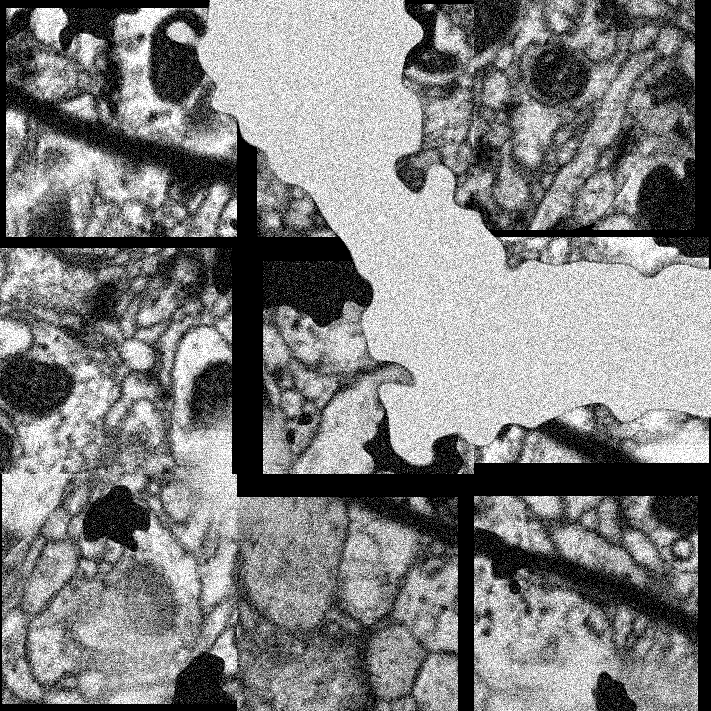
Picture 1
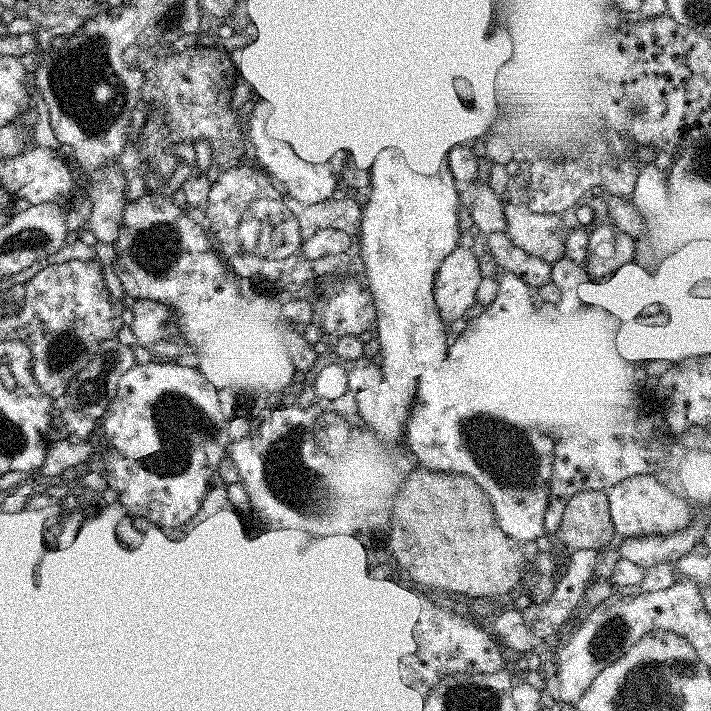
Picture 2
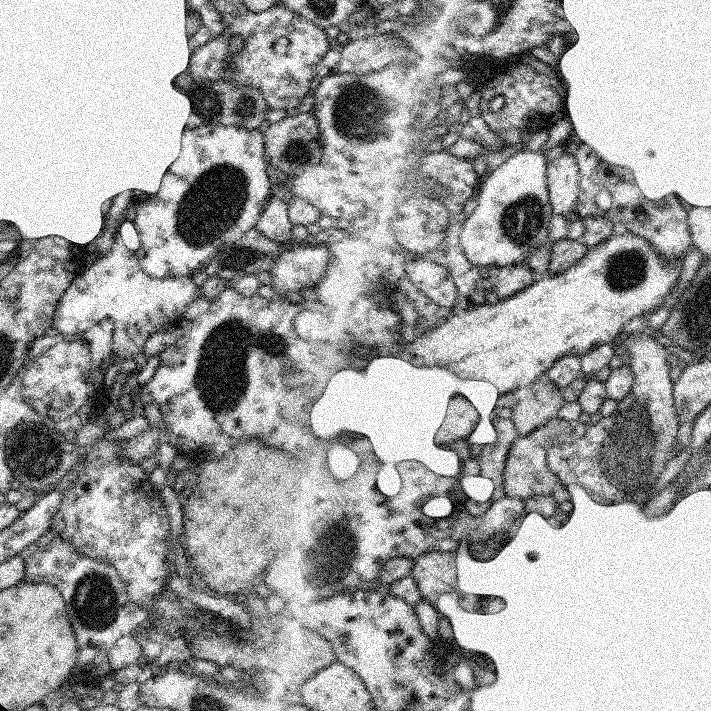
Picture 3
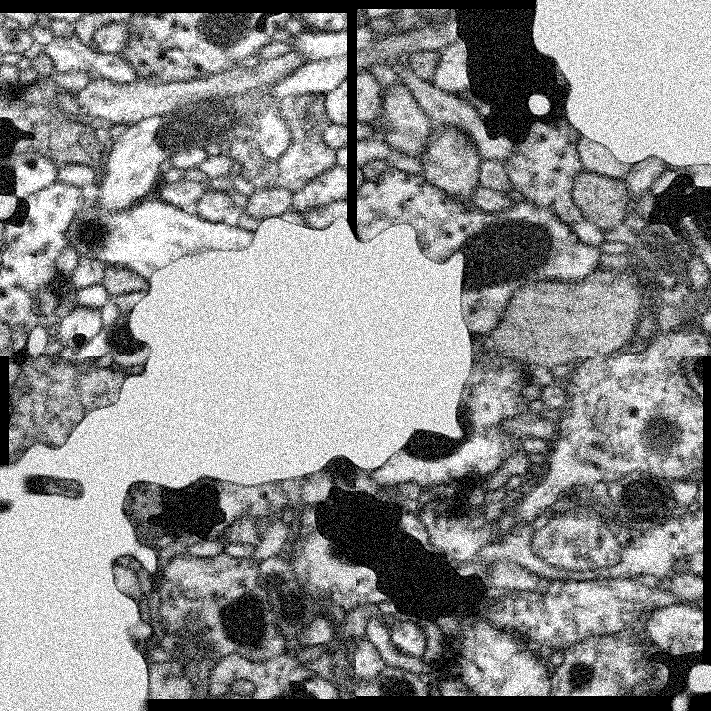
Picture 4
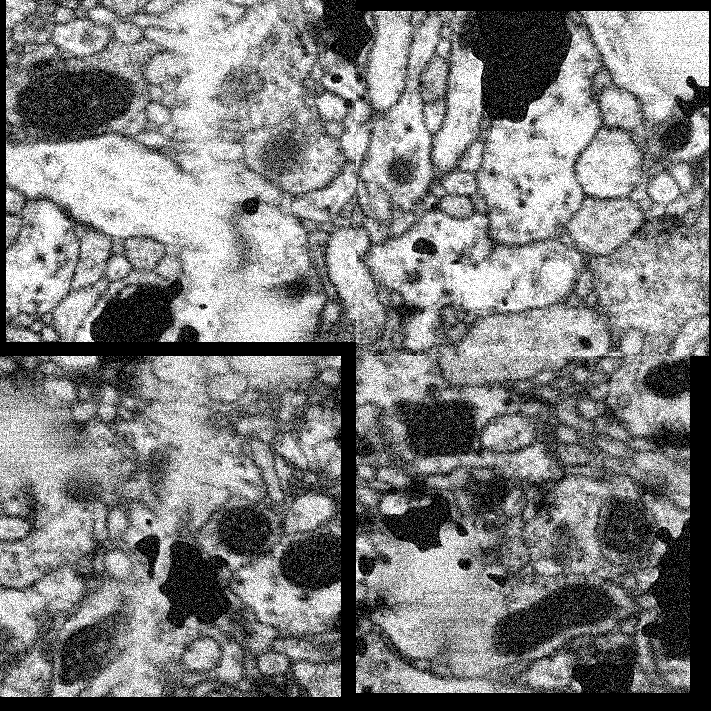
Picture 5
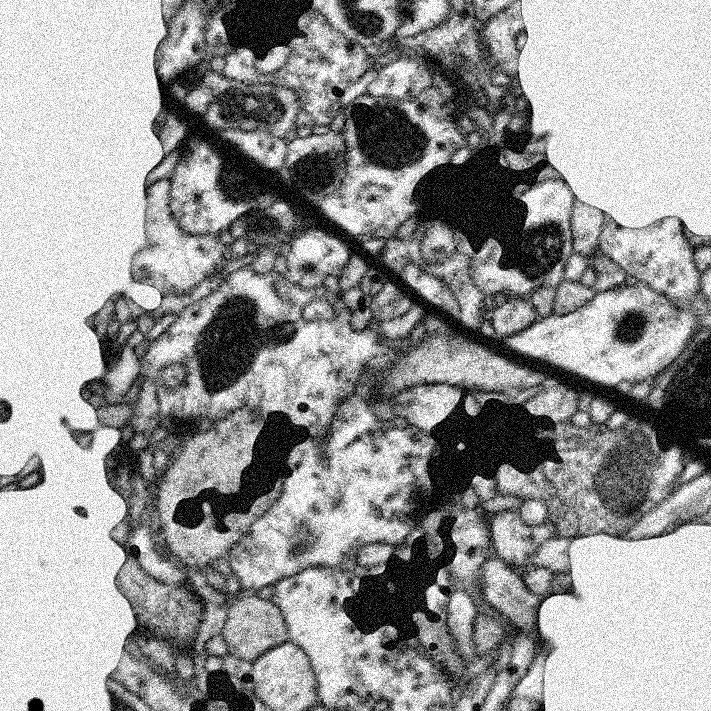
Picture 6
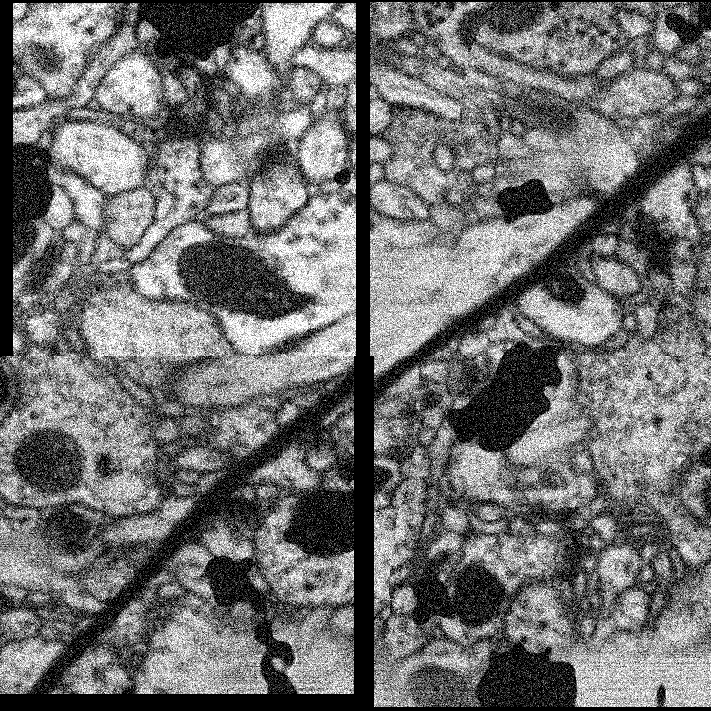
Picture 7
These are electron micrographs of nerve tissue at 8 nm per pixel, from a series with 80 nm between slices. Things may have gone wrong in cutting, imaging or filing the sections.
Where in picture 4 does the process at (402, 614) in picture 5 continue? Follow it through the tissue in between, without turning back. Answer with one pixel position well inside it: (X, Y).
(405, 635)

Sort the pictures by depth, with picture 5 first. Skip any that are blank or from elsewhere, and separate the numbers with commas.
5, 1, 6, 3, 2, 4, 7

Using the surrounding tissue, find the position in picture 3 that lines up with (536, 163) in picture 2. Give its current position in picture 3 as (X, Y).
(593, 440)

